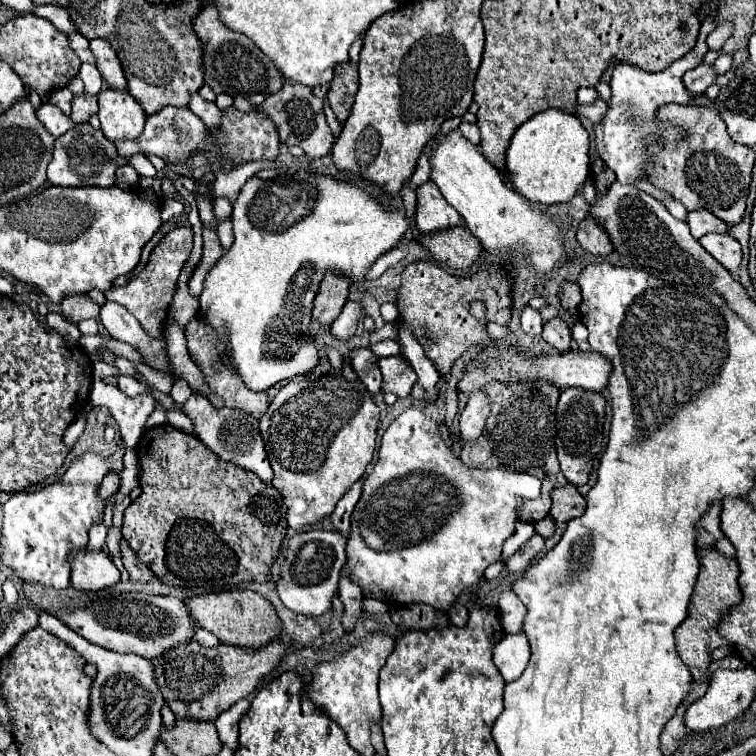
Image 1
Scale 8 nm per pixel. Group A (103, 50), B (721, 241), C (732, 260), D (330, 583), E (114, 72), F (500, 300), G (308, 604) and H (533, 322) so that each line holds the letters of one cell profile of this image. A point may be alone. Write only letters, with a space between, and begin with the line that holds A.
A E
B C
D G
F
H

